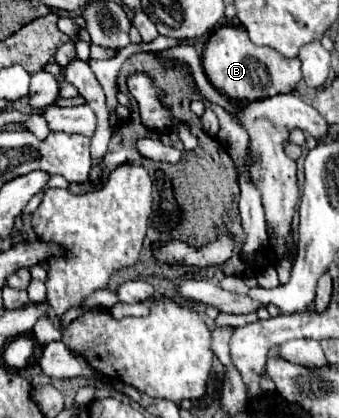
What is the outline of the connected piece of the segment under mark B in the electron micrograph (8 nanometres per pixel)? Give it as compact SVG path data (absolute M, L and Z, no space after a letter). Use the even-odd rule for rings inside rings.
M219 26L205 44L203 70L209 82L225 96L233 100L257 100L275 94L293 92L301 80L301 62L297 58L285 58L269 46L257 46L249 40L247 32L237 26Z

